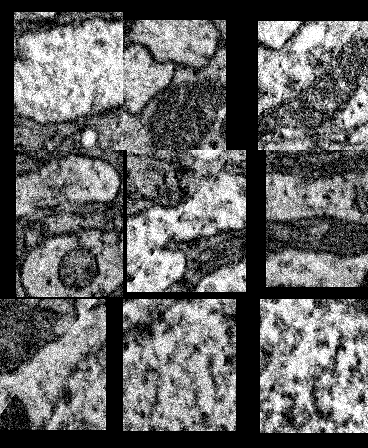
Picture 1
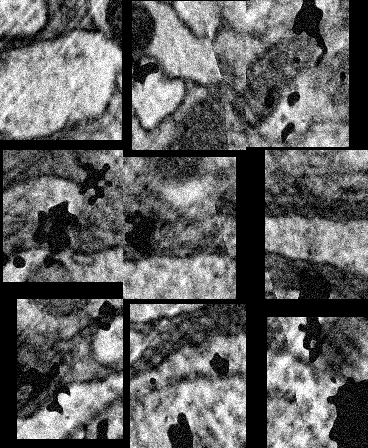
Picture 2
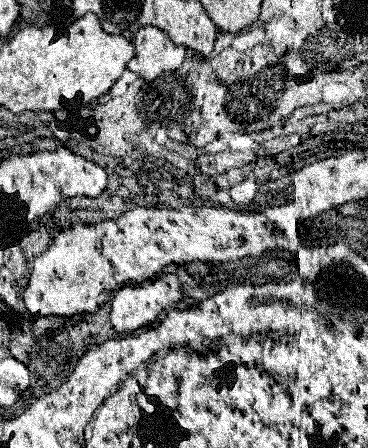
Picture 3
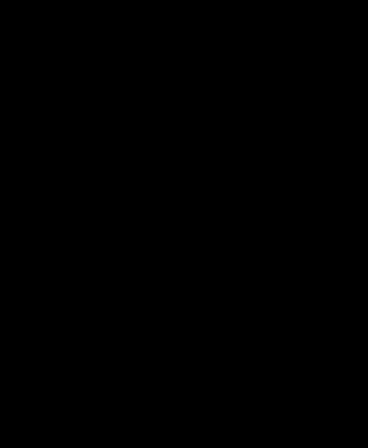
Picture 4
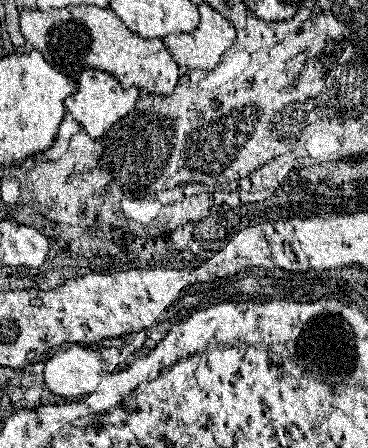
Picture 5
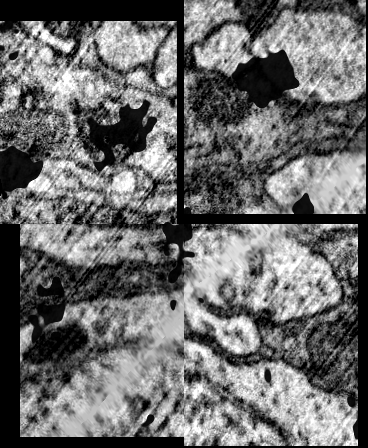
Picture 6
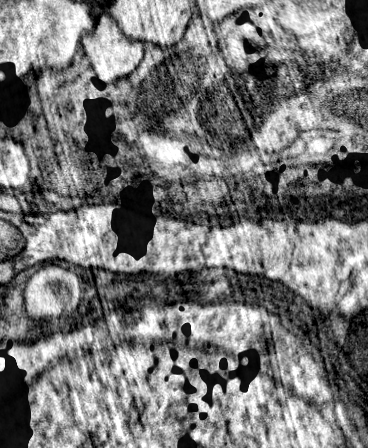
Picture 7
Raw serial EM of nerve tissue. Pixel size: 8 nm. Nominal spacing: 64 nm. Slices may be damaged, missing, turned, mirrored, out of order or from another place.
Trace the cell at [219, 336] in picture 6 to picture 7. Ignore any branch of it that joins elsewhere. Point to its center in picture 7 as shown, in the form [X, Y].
[55, 290]

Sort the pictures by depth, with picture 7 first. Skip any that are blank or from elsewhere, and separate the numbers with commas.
7, 2, 1, 5, 3, 6

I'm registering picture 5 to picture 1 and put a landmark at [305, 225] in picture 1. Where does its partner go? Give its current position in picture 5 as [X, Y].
[243, 277]

